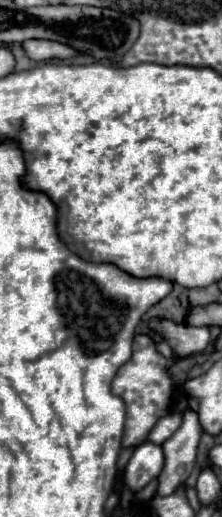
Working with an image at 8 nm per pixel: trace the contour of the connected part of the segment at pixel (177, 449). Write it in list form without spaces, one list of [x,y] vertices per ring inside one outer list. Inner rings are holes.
[[[186,410],[182,426],[172,434],[172,438],[162,444],[166,464],[158,476],[156,496],[170,496],[176,488],[186,482],[196,462],[200,436],[202,430],[198,424],[198,414]]]

